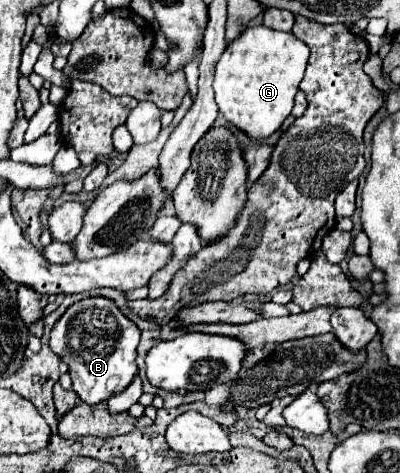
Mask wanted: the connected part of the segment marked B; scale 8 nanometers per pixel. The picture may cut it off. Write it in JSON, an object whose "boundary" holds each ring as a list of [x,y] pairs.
{"boundary":[[[89,297],[71,305],[51,331],[51,351],[63,359],[73,379],[73,391],[83,403],[97,405],[121,393],[137,375],[135,349],[141,331],[127,319],[119,307],[105,297]]]}

